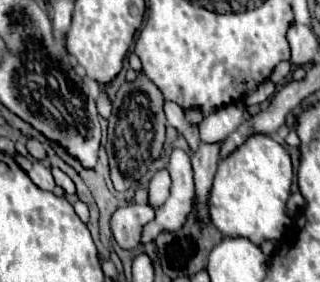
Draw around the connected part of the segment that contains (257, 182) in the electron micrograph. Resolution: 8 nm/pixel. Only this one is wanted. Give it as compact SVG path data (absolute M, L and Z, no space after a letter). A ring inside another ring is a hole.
M251 135L229 157L219 161L207 199L209 219L225 237L245 237L257 245L263 241L279 241L291 227L285 215L291 181L293 165L285 147L269 135Z

